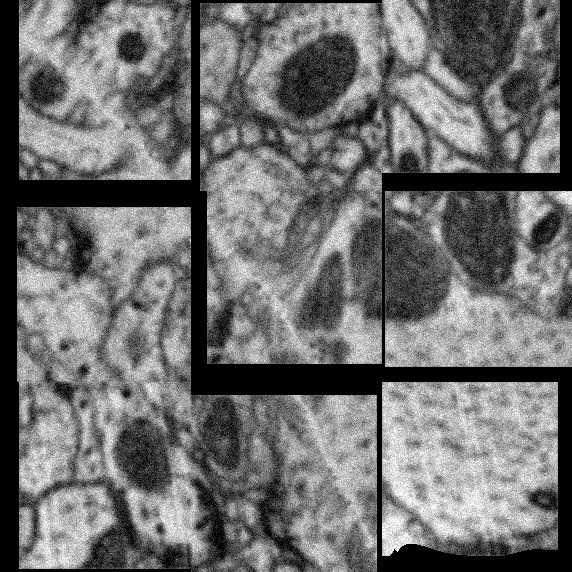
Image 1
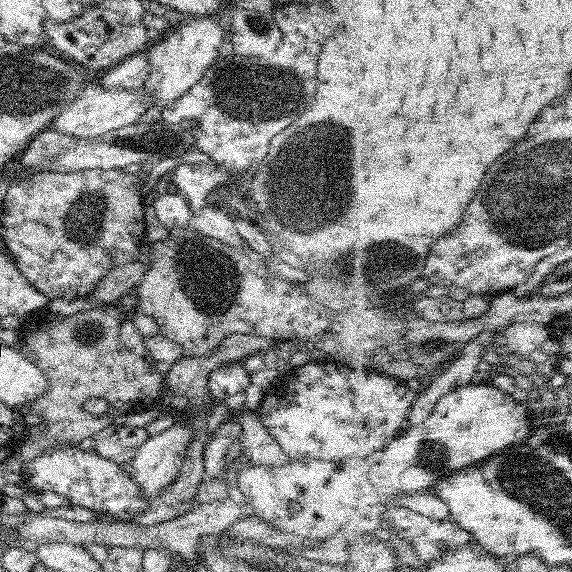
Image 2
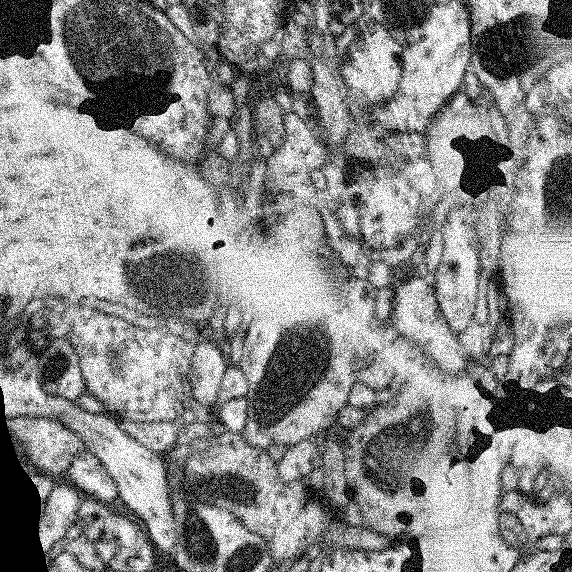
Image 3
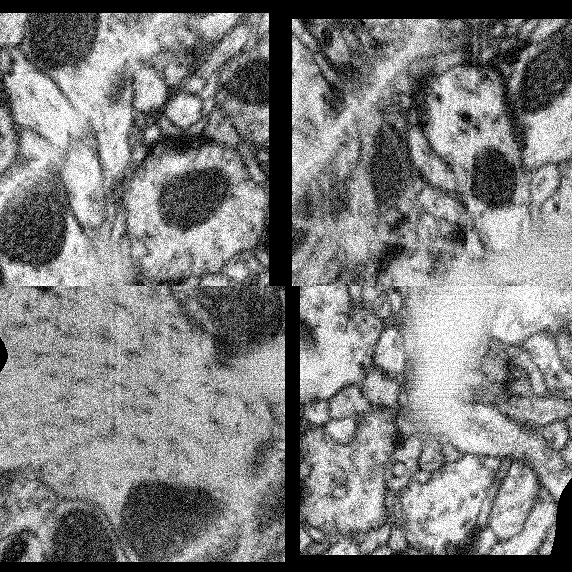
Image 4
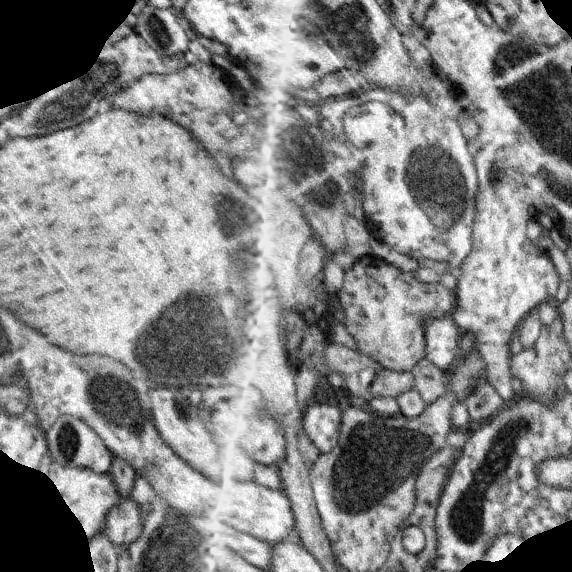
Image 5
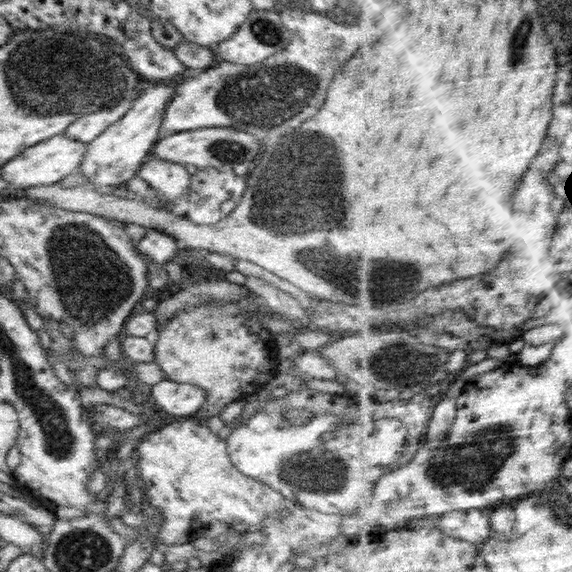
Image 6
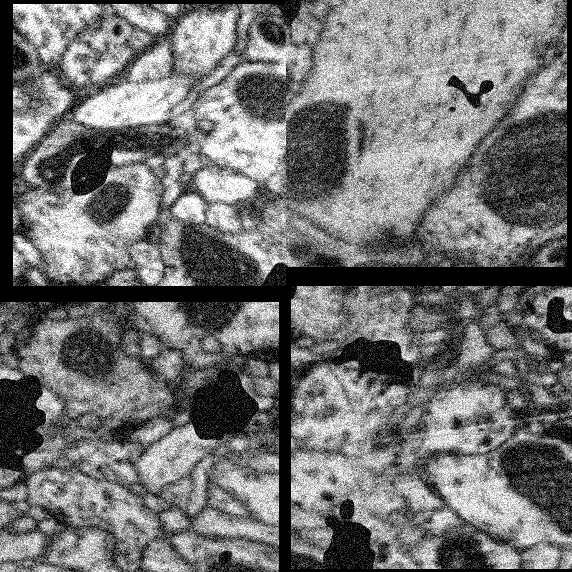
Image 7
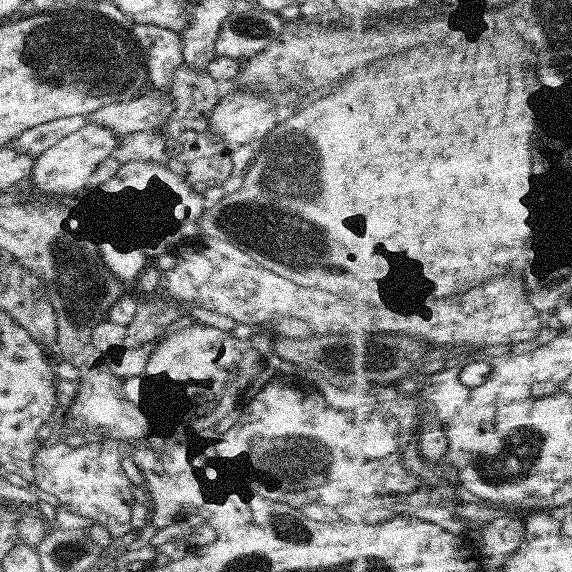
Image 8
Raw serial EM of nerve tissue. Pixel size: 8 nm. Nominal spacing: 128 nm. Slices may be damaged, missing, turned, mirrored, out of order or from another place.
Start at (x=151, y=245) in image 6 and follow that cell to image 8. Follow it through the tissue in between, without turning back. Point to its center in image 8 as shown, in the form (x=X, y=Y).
(x=126, y=260)

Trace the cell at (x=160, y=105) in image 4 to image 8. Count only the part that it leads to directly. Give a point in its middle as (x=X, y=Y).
(x=138, y=146)

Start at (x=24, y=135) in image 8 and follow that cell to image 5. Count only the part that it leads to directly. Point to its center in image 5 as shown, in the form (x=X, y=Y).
(x=255, y=551)

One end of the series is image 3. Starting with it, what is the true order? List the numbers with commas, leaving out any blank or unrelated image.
3, 7, 2, 4, 1, 6, 5, 8

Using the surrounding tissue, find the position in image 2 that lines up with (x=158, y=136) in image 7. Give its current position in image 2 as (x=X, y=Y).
(x=146, y=133)

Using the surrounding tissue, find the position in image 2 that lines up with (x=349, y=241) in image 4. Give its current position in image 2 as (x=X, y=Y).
(x=349, y=327)

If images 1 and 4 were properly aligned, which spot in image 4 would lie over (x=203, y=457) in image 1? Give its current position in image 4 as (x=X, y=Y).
(x=411, y=165)

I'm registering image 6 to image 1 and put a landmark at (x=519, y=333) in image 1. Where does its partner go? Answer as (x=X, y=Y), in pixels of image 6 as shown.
(x=369, y=61)

